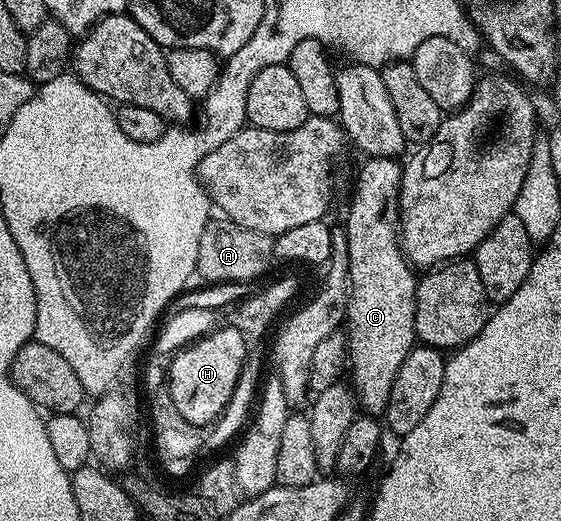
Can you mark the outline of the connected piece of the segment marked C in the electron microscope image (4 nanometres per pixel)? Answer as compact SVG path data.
M368 157L363 160L360 172L356 175L356 184L352 187L352 200L348 203L348 224L346 230L348 233L348 310L346 312L346 342L348 344L348 359L350 360L350 386L355 394L357 404L365 412L383 413L388 407L390 401L390 389L394 389L394 377L398 375L398 369L402 369L402 361L412 352L413 347L417 346L416 338L416 284L417 276L414 274L414 268L409 263L404 251L400 247L400 173L401 164L396 159L387 159L378 157L377 159Z

